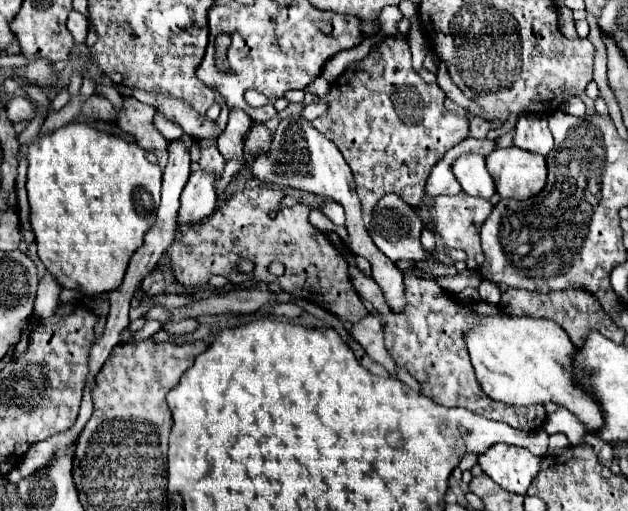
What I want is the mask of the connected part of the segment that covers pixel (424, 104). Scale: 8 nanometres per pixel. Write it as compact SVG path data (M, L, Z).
M386 38L378 42L378 52L370 52L366 60L350 64L342 78L338 78L330 92L316 100L326 100L330 104L328 112L316 120L312 126L318 128L326 138L330 138L342 152L346 164L350 166L356 182L356 194L362 204L362 212L370 218L374 206L386 194L396 194L410 206L418 206L424 198L422 190L426 186L426 174L432 166L456 144L468 138L470 118L464 114L450 112L444 106L444 90L438 84L426 84L410 66L410 46L398 38Z

